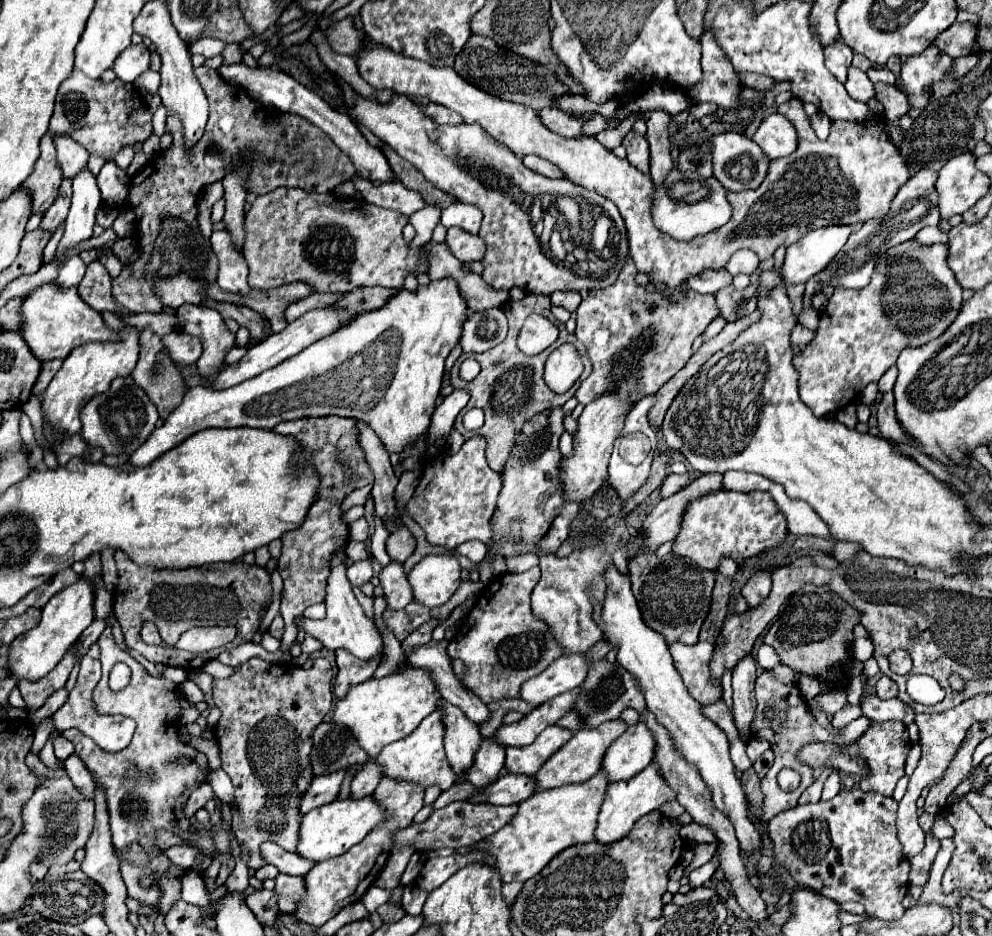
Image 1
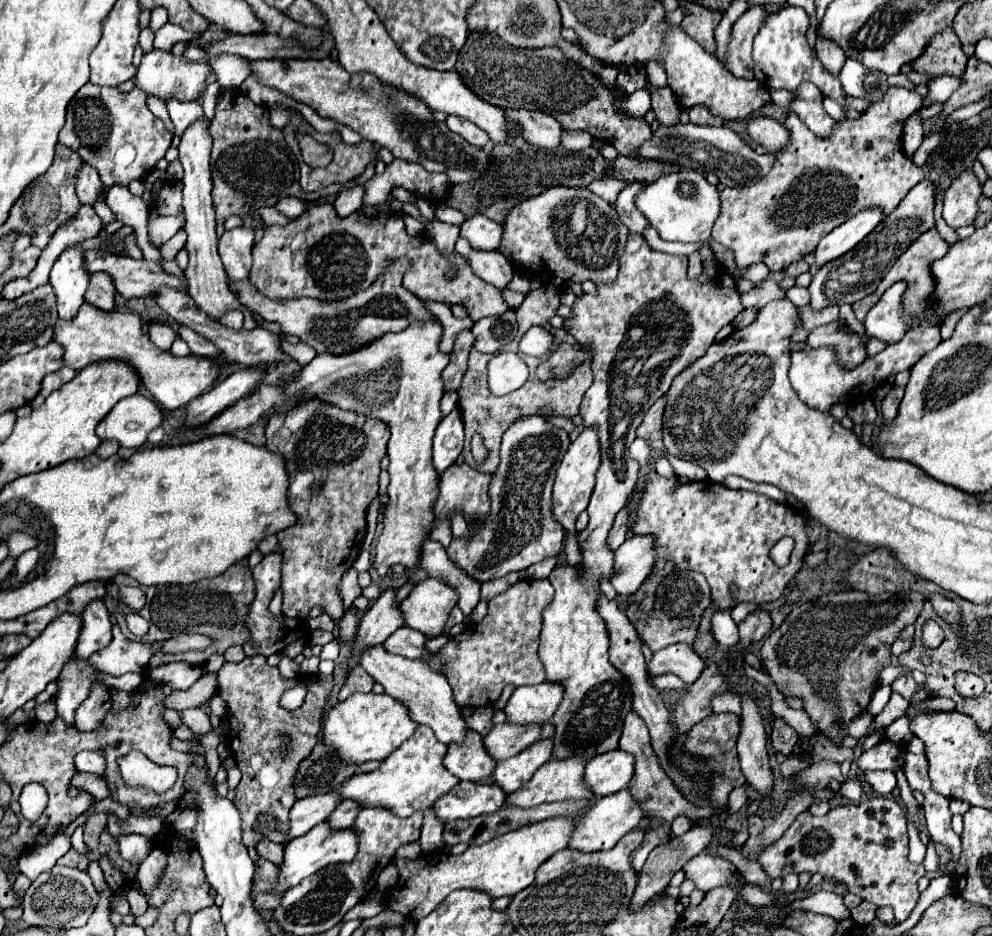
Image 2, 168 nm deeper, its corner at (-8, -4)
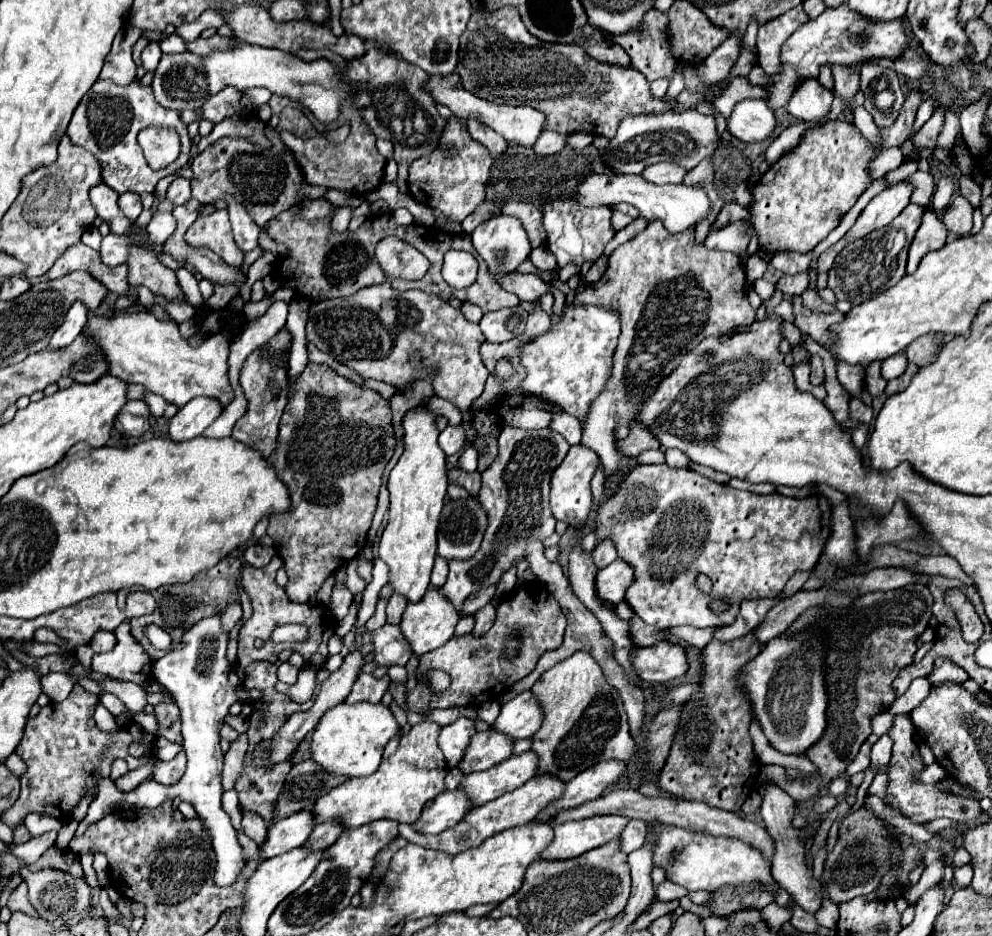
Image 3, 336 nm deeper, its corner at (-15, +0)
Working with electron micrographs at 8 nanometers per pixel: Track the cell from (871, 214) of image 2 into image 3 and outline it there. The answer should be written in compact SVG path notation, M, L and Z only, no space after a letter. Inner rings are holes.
M899 182L897 186L889 186L887 190L883 190L881 194L877 194L867 206L865 210L859 214L857 222L853 224L853 228L845 234L847 240L855 240L855 238L863 238L873 230L879 230L883 226L889 226L893 222L893 218L909 204L909 196L911 196L911 186L905 182Z

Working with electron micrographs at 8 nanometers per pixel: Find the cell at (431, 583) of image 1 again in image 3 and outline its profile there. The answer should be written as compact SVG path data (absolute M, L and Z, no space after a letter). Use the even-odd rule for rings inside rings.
M429 588L419 602L409 602L401 630L409 640L413 654L425 654L443 646L455 632L459 614L447 598L443 598L441 588Z

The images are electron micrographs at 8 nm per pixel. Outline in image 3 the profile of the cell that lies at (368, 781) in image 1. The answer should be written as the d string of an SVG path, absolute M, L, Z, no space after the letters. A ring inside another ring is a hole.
M329 820L325 824L315 826L315 830L311 832L311 838L305 842L305 846L313 848L313 850L321 850L321 848L329 848L331 842L335 842L335 838L339 838L339 834L345 830L345 826L339 820Z

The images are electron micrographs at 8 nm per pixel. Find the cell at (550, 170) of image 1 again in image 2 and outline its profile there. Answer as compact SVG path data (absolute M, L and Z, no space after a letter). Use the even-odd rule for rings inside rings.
M604 178L600 182L594 182L588 186L590 192L598 194L602 200L606 200L610 206L616 202L618 194L628 186L630 182L628 180L614 180L614 178Z

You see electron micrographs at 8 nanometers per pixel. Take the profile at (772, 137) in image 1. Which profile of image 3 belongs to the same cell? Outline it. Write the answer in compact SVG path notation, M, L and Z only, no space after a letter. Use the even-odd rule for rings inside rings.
M743 100L727 120L727 130L743 142L763 142L775 130L775 114L763 100Z

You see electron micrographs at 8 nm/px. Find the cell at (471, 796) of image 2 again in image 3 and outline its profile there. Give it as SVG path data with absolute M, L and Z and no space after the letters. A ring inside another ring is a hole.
M461 788L445 790L435 800L431 800L431 806L427 804L415 822L415 830L421 834L439 834L451 826L455 826L467 812L471 812L471 800L467 800L467 794L461 792Z

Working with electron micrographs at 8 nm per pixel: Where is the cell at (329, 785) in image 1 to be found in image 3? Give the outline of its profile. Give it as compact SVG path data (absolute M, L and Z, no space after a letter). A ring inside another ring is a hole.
M301 810L299 814L291 814L283 820L279 820L277 824L273 824L269 828L269 834L267 834L267 840L261 844L261 854L263 858L273 858L277 854L283 854L291 848L297 848L297 846L303 846L311 834L311 830L315 828L315 814L311 810Z

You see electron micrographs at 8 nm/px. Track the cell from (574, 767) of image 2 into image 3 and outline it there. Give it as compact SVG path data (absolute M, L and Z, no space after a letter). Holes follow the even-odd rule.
M539 774L539 778L531 778L527 780L523 786L519 786L517 790L509 792L509 794L503 794L483 806L477 806L475 810L471 810L459 824L455 824L453 828L447 828L443 830L443 840L441 840L441 834L419 834L415 832L411 825L400 823L399 834L413 842L413 844L419 844L419 846L425 846L425 848L435 848L435 850L443 850L447 854L459 854L463 850L469 850L473 846L479 846L485 838L501 832L501 830L507 830L507 828L513 828L513 826L521 826L521 824L527 824L527 822L533 822L537 818L537 814L547 808L551 802L559 800L563 796L563 790L565 790L565 782L559 782L559 778L555 778L553 774Z

